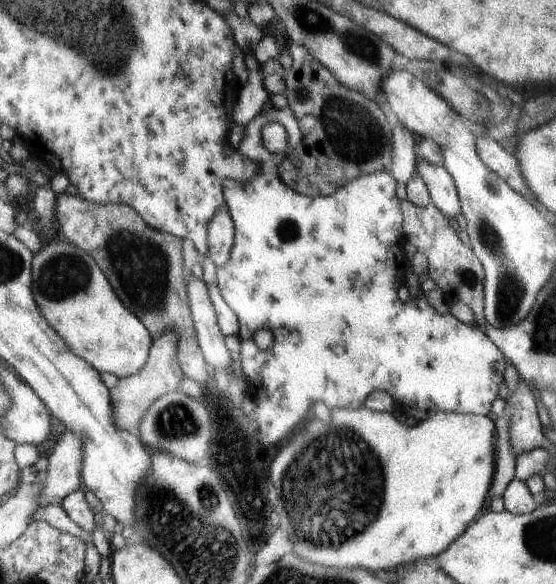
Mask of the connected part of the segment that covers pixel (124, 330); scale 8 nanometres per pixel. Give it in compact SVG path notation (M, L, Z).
M48 243L33 254L31 290L42 317L64 343L96 371L125 378L147 362L153 339L146 326L114 293L98 264L79 247Z

